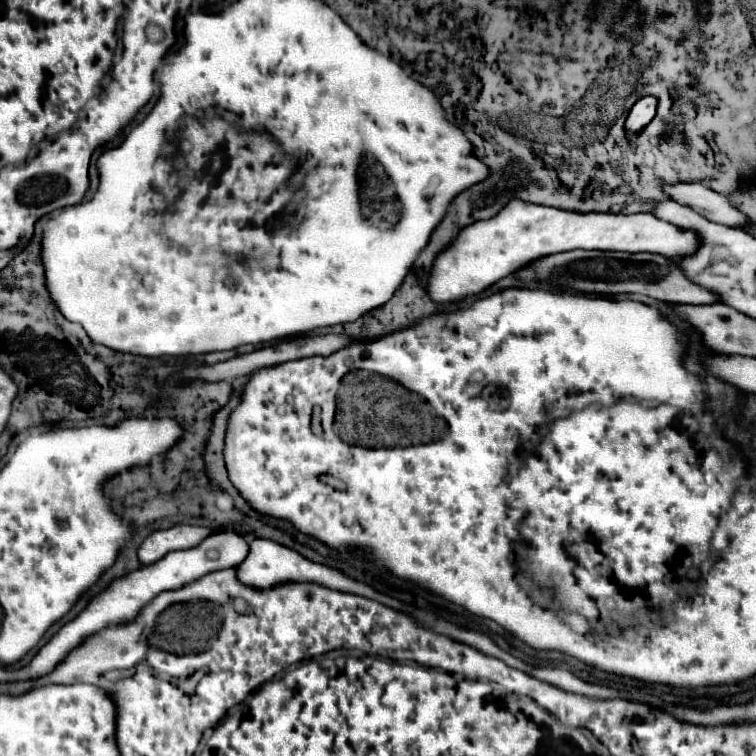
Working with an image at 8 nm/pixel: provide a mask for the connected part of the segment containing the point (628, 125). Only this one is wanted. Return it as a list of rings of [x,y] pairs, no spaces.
[[[647,95],[647,97],[641,97],[629,111],[629,117],[625,121],[625,129],[629,133],[637,133],[641,131],[653,117],[655,117],[655,111],[657,111],[657,97],[653,95]]]

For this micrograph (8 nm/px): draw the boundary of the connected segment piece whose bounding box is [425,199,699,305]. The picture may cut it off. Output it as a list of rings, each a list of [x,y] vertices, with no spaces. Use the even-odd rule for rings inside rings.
[[[511,199],[501,211],[489,219],[475,221],[459,229],[457,237],[433,261],[425,285],[427,297],[437,303],[457,303],[469,295],[479,295],[495,281],[511,275],[515,269],[527,265],[535,257],[571,251],[571,249],[599,249],[599,251],[649,251],[665,257],[689,255],[697,249],[697,237],[691,231],[675,229],[667,221],[659,221],[649,213],[619,215],[619,213],[579,213],[555,207],[543,207]]]

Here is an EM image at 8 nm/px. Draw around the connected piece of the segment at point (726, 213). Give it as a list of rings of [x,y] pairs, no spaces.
[[[671,183],[661,187],[663,193],[667,193],[669,199],[691,207],[699,215],[707,217],[709,221],[727,225],[727,227],[741,227],[747,223],[747,217],[743,217],[725,195],[711,191],[709,187],[701,183]]]

